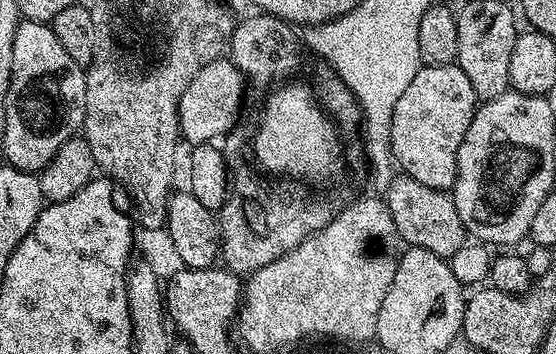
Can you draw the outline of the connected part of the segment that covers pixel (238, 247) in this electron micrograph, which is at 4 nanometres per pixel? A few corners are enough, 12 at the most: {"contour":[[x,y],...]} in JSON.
{"contour":[[233,163],[222,264],[257,272],[323,230],[331,202]]}

